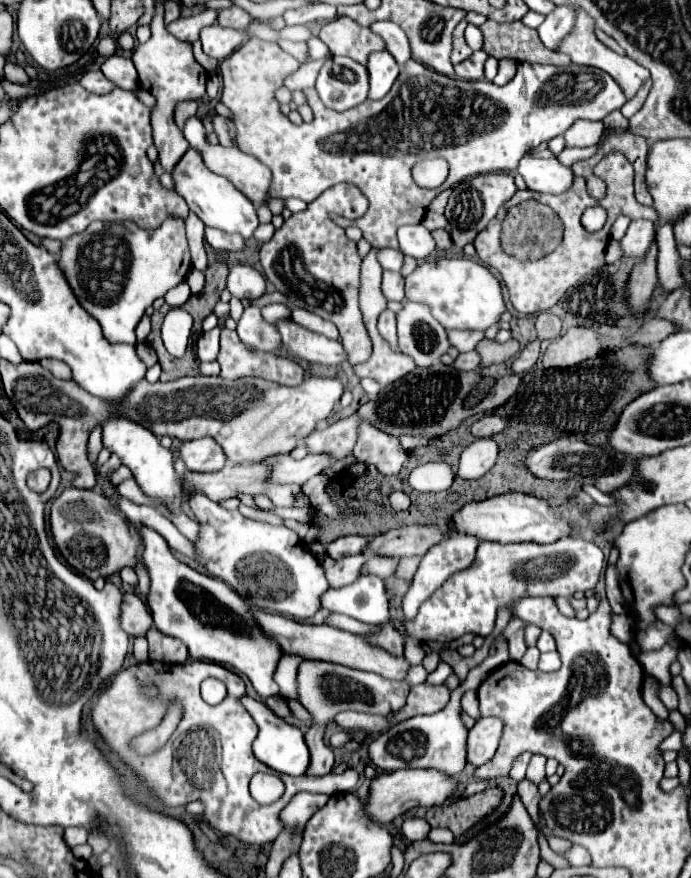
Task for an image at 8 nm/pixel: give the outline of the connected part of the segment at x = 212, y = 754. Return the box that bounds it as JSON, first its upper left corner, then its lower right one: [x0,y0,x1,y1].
[93,660,359,844]

